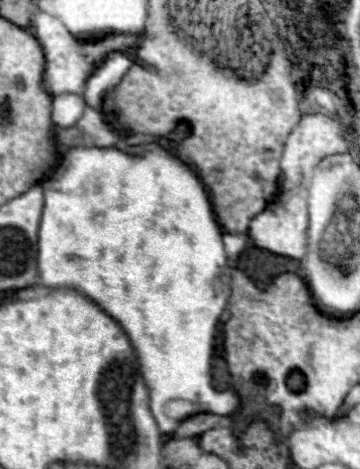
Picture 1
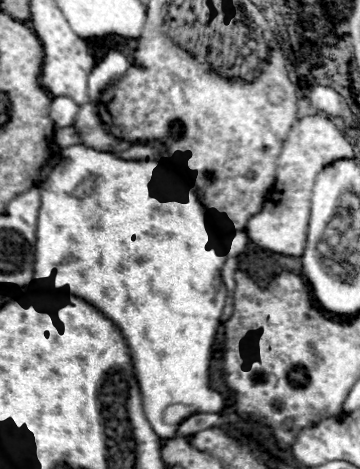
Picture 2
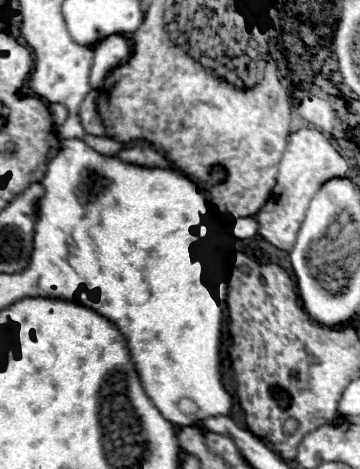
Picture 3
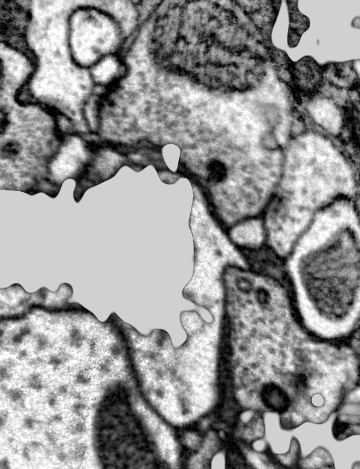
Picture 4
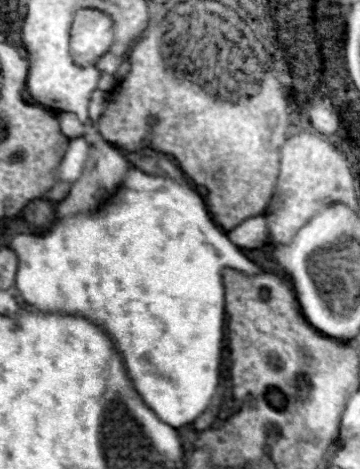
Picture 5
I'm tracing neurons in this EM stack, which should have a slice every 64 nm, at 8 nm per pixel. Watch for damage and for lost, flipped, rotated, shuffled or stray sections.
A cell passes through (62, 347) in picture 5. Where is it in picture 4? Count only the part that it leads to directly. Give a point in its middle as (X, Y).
(59, 435)

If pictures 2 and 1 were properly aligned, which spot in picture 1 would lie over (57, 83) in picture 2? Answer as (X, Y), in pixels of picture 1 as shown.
(58, 87)

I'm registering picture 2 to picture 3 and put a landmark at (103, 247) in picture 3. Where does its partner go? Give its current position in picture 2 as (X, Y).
(102, 245)

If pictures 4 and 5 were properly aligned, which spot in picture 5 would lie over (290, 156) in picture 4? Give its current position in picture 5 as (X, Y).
(287, 155)

